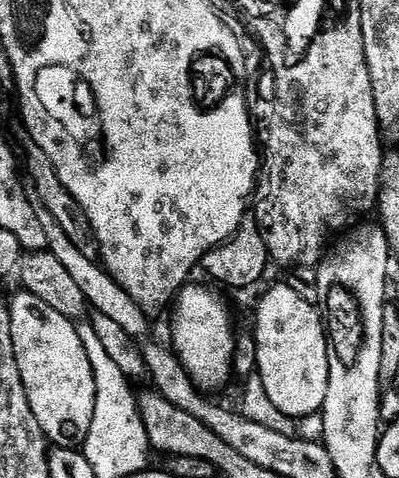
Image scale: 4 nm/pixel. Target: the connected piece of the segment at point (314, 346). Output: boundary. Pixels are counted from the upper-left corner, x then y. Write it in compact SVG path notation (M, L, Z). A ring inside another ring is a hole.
M286 282L275 283L271 288L264 294L262 300L257 301L256 314L258 317L252 320L252 327L255 334L256 340L256 364L257 371L256 375L260 378L264 384L265 393L268 394L269 401L283 414L293 418L301 418L306 416L312 416L321 413L322 407L324 406L324 398L328 394L328 346L326 345L326 325L324 323L324 316L317 307L310 305L308 302L304 302L300 295L296 294L295 290L289 288Z

